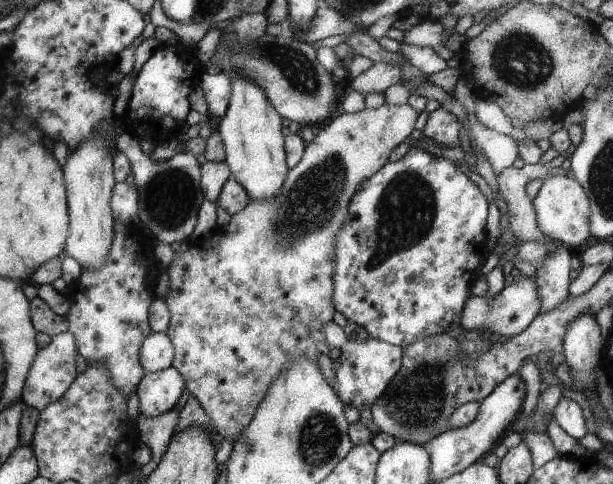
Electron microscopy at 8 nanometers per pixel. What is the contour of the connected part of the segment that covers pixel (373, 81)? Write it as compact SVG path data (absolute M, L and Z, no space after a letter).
M373 63L366 71L350 81L350 89L366 97L368 93L383 93L387 87L400 82L400 65Z

